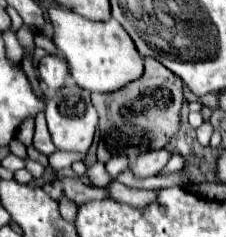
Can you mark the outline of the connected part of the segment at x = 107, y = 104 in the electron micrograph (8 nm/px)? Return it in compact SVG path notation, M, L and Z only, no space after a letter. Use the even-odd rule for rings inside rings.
M144 58L146 70L142 78L130 82L128 86L110 92L110 94L92 94L92 104L98 110L100 122L100 144L98 144L98 162L106 164L114 156L134 158L148 150L164 148L180 128L180 108L182 108L182 82L170 70L164 70L156 58ZM136 132L150 136L148 146L144 142L134 142Z

